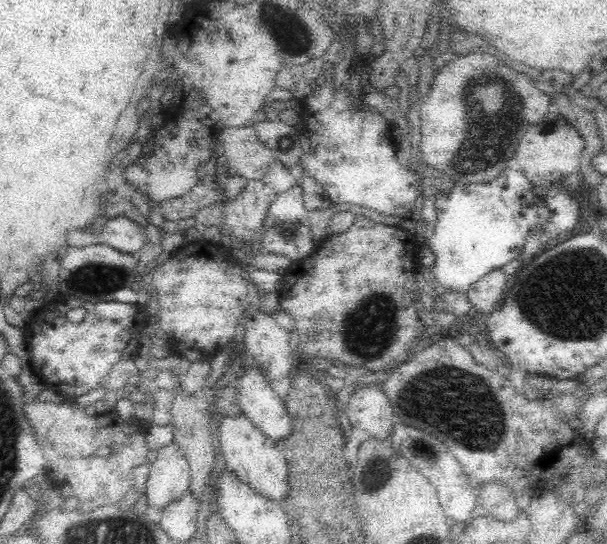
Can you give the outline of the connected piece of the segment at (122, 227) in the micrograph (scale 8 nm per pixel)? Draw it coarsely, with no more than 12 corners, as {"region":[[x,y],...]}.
{"region":[[119,214],[103,220],[100,238],[124,253],[142,250],[144,229]]}

